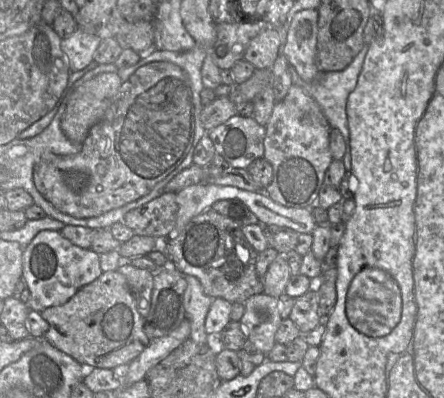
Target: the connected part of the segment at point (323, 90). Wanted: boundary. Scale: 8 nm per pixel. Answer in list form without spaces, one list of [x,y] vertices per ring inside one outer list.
[[[364,45],[362,50],[344,70],[319,73],[311,82],[306,82],[300,78],[295,69],[289,65],[289,75],[292,84],[300,87],[319,104],[330,127],[341,132],[345,141],[345,150],[351,150],[346,112],[347,99],[356,87],[368,48],[369,45]]]

